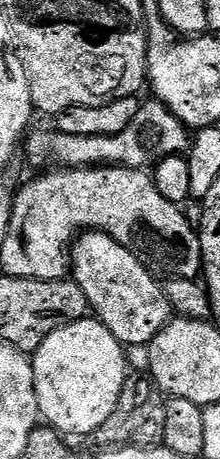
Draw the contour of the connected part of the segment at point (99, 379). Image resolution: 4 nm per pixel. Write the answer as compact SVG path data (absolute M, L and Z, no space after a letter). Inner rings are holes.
M87 316L56 328L40 341L37 355L31 358L38 395L53 402L65 402L72 394L82 394L85 399L78 404L77 410L85 417L86 424L89 428L103 425L121 399L121 390L127 381L125 362L121 359L125 352L117 346L114 335L102 322ZM48 378L53 381L50 386Z

